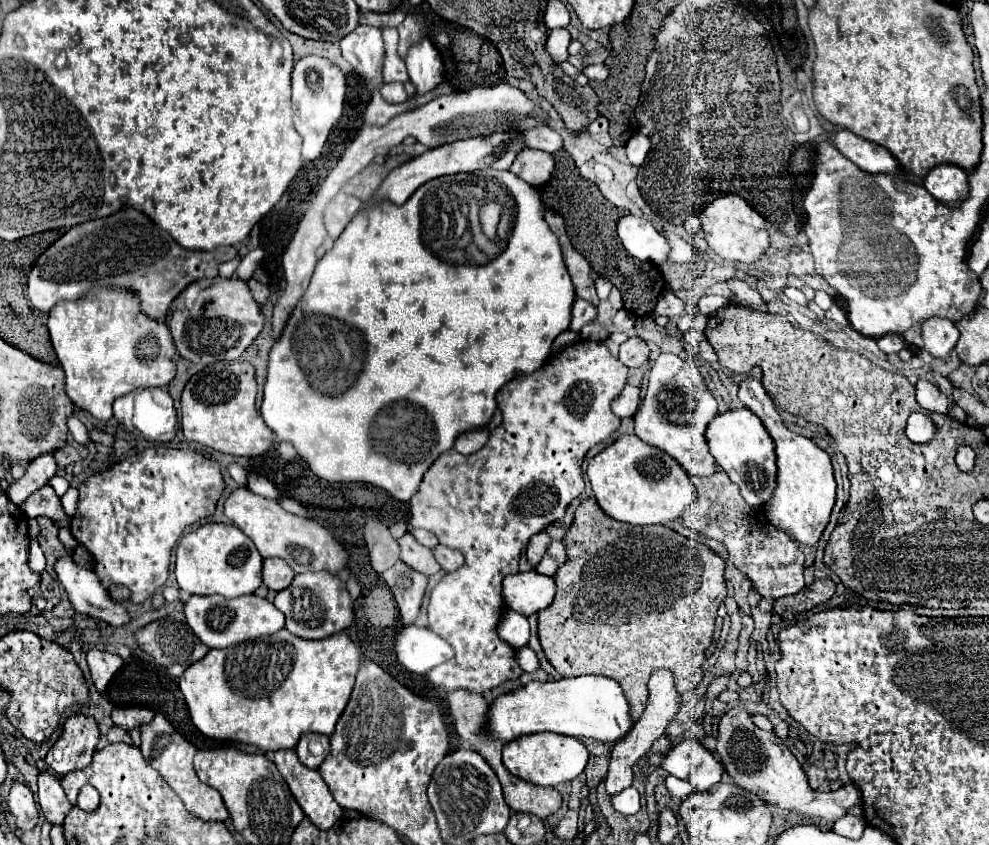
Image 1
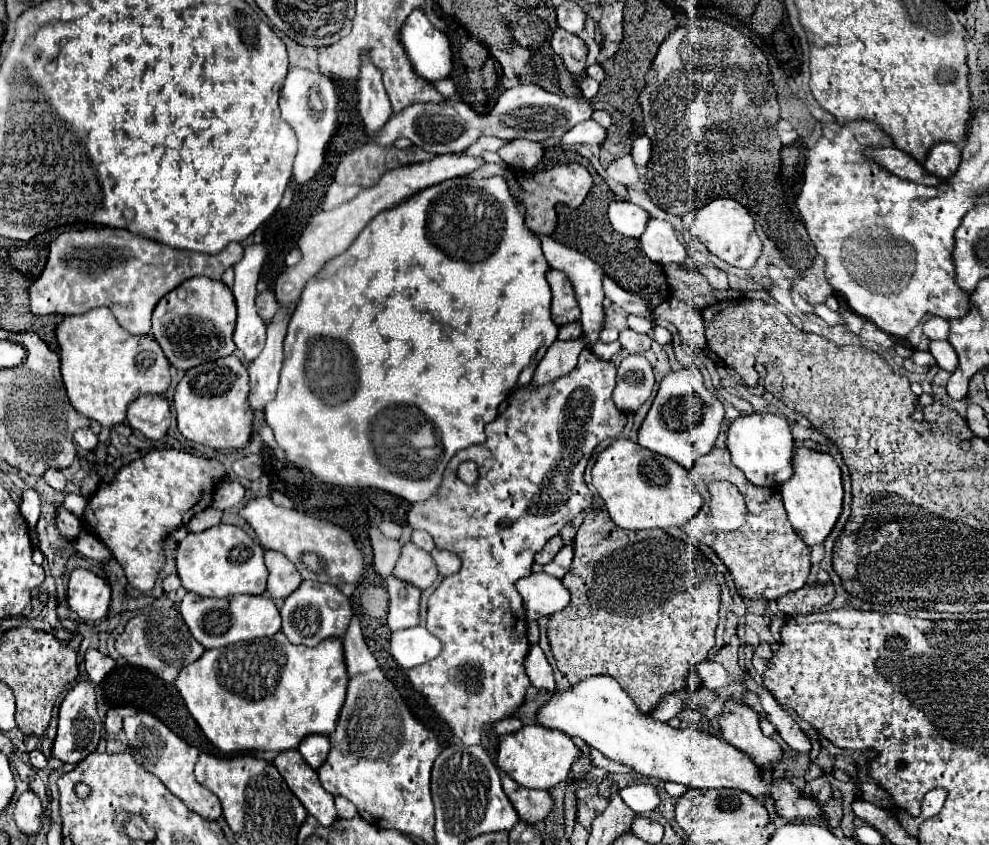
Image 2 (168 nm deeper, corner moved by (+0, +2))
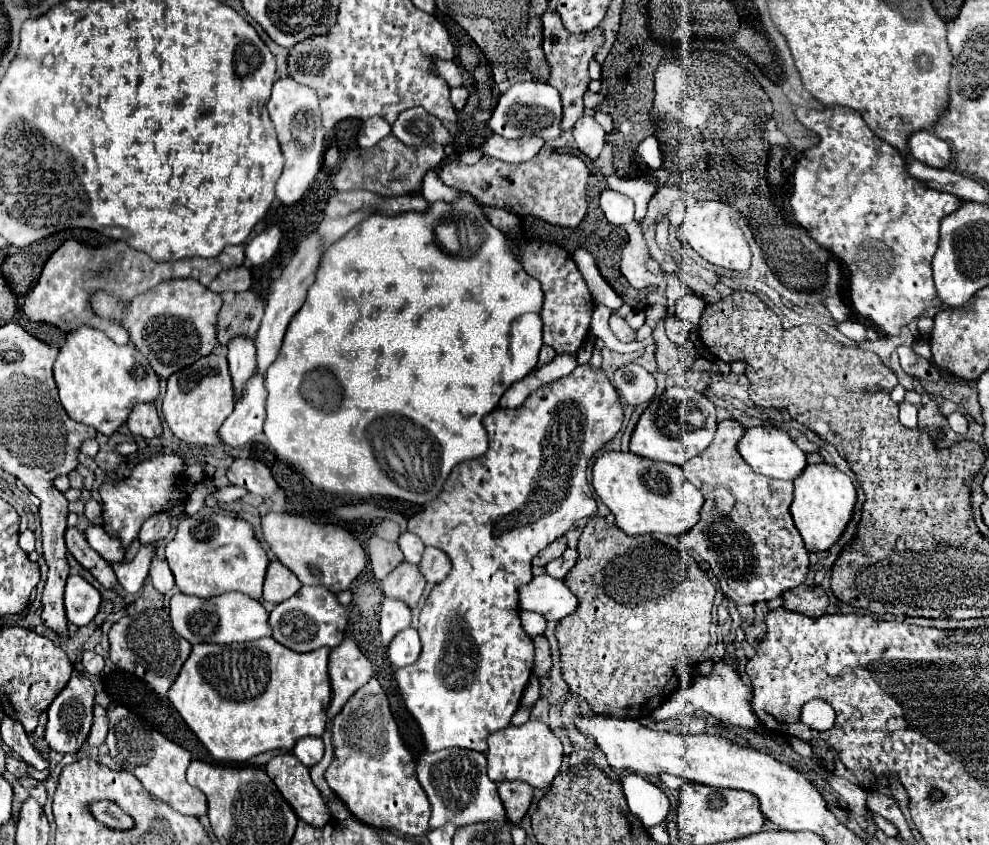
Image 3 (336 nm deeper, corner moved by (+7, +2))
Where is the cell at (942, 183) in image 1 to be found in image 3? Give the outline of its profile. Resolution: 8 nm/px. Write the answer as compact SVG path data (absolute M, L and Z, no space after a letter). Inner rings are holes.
M931 130L915 132L909 138L909 150L913 158L933 168L947 168L953 160L951 146L945 140L941 140L939 136L935 136L935 132Z

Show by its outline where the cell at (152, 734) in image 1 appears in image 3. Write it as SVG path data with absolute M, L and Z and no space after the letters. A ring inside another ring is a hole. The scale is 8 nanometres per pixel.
M117 706L109 710L109 734L107 734L107 746L111 758L117 762L121 770L133 772L145 790L159 800L167 802L173 810L189 816L205 816L207 814L207 800L201 790L195 790L185 780L185 770L191 762L191 756L185 748L177 746L175 742L167 740L163 734L159 734L155 728L151 728L147 722L131 714L127 708Z

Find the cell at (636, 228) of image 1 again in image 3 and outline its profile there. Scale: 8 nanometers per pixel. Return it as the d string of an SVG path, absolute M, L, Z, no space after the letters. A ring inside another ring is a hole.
M605 190L601 194L601 210L613 226L625 226L633 222L633 200L615 190Z

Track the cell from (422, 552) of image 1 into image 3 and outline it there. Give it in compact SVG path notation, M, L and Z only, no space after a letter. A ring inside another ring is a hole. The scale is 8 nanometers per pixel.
M401 562L383 582L383 594L389 598L397 598L413 608L425 588L425 578L419 574L419 566L411 562Z

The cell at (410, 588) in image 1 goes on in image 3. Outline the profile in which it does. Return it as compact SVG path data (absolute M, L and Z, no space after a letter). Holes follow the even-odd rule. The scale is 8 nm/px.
M385 598L381 604L381 626L379 634L383 644L387 646L397 632L407 628L411 624L411 608L405 602Z

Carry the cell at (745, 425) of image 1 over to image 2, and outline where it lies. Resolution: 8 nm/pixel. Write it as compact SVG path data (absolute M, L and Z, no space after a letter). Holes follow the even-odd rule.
M750 414L740 416L730 424L726 442L732 462L758 486L780 486L794 474L794 438L786 418L776 414Z

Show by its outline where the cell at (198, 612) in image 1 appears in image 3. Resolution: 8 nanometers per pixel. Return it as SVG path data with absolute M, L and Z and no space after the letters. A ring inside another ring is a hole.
M177 592L171 598L169 612L171 612L171 624L175 632L185 640L189 640L191 644L199 644L199 642L233 644L233 642L251 642L263 636L271 636L267 610L261 606L261 602L241 592L227 592L207 600Z

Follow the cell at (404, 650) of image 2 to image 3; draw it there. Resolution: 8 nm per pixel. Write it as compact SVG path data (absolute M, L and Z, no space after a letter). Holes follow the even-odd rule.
M405 628L401 630L389 644L387 648L387 654L389 654L389 660L401 668L401 666L409 666L413 664L419 654L421 654L421 640L419 640L419 634L415 628Z

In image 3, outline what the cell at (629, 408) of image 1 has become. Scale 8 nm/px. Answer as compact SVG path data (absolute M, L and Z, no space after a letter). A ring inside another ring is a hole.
M631 362L619 366L613 380L617 392L625 398L629 406L639 406L643 402L649 402L655 394L655 378L641 364Z

